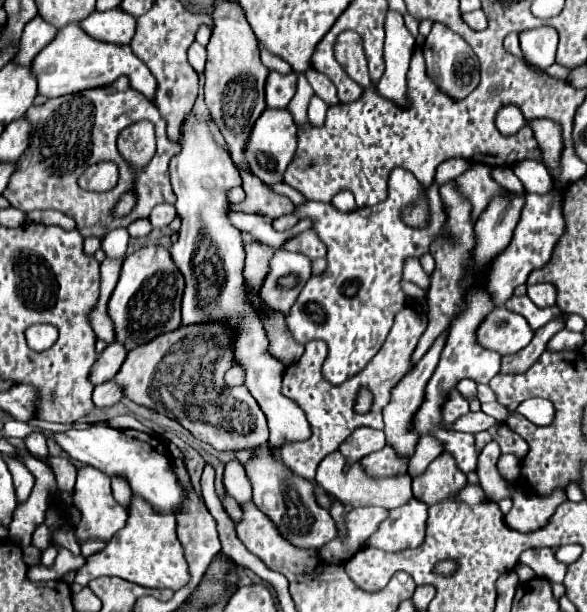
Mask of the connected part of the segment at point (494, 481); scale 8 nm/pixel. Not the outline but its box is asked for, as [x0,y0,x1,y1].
[476,441,510,501]

